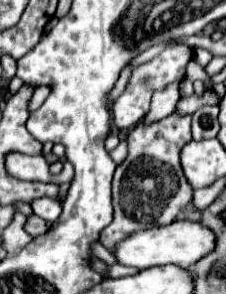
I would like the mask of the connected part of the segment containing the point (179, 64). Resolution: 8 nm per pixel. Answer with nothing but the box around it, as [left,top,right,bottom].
[111,44,193,130]

